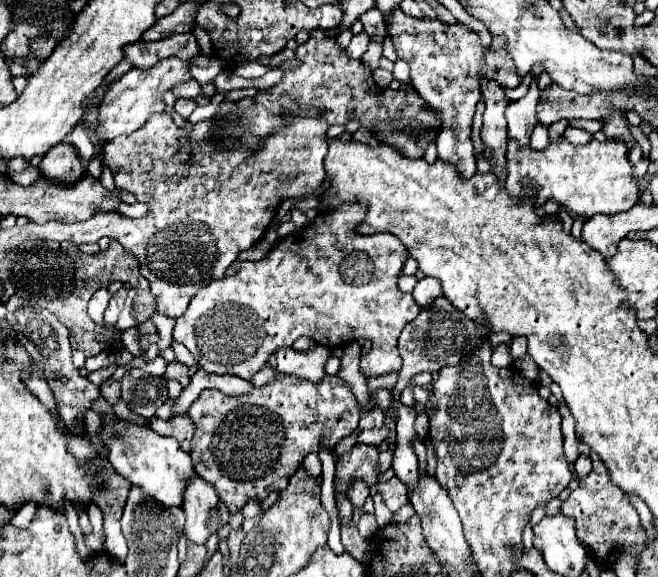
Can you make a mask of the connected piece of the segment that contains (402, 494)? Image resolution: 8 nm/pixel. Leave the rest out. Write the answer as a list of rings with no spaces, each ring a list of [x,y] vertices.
[[[396,476],[392,480],[388,480],[388,482],[378,482],[378,492],[382,494],[384,504],[392,512],[400,510],[408,502],[408,490],[404,490],[404,484]]]

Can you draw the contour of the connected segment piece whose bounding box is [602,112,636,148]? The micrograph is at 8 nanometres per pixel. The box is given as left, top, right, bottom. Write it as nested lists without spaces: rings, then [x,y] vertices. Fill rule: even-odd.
[[[614,112],[612,118],[604,120],[604,128],[602,128],[602,132],[604,132],[608,138],[612,138],[612,136],[622,138],[622,140],[628,144],[628,148],[632,148],[632,146],[636,144],[634,138],[632,138],[630,132],[628,132],[628,122],[626,122],[624,114],[620,114],[620,112]]]

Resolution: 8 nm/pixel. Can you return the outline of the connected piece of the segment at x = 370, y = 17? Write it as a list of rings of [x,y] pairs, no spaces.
[[[376,8],[376,10],[368,10],[360,16],[360,22],[364,24],[364,32],[370,34],[372,40],[382,42],[386,36],[386,26],[384,26],[384,14]]]

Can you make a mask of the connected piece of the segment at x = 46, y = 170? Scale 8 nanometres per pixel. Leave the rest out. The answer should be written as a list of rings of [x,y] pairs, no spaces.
[[[64,142],[44,154],[38,170],[44,178],[56,178],[56,182],[74,182],[76,178],[84,176],[84,166],[76,148]]]

